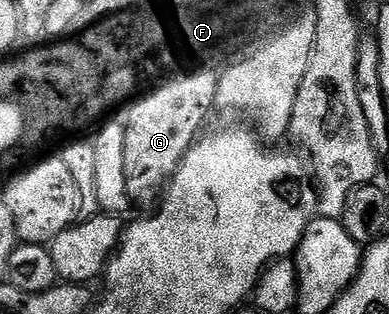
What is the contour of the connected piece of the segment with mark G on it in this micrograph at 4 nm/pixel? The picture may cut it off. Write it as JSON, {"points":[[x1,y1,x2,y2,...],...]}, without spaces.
{"points":[[203,68,198,72,184,72,178,76,168,77,162,84,156,85,150,92,144,93,126,107,128,110,127,118,125,117,125,180,129,196,136,207,154,207,160,201,161,195,183,162,183,157,196,145,201,134,199,129,202,128,203,121,210,116,211,109,216,109,218,97,218,77,210,69]]}

